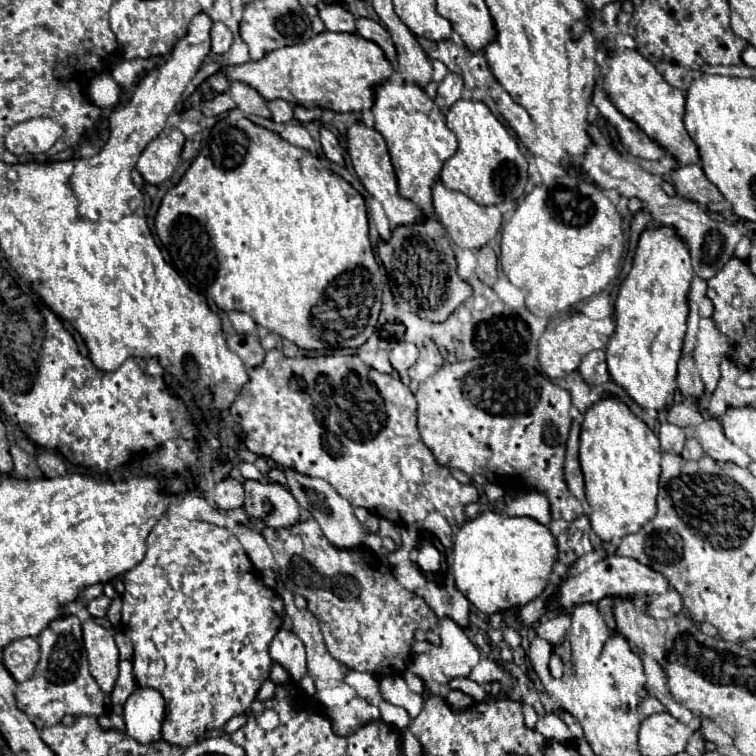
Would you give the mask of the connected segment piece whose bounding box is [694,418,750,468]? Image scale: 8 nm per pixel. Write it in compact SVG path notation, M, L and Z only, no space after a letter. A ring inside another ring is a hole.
M716 418L704 420L696 428L696 438L700 440L700 446L704 448L704 454L722 462L722 464L736 464L740 468L746 468L750 464L750 458L746 452L736 448L722 432L720 424Z

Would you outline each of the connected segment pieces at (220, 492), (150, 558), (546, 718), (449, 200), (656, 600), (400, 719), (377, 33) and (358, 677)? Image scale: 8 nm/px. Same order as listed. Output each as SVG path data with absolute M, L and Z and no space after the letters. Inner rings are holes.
M224 478L214 488L214 502L222 510L242 508L244 500L246 500L246 496L244 496L244 490L242 490L242 482L238 482L234 478Z
M162 516L148 536L148 550L140 564L124 574L124 632L134 644L132 668L138 686L154 688L164 698L166 718L162 738L188 748L202 734L220 728L228 718L246 714L272 666L268 646L280 630L284 602L262 582L240 542L228 528L180 516Z
M552 712L544 714L538 718L536 726L534 726L536 732L540 732L548 742L554 740L554 742L566 742L570 740L570 732L568 732L568 726Z
M440 180L432 188L432 202L434 202L434 210L432 212L444 224L444 228L448 232L448 238L458 248L474 248L474 250L482 248L498 232L498 228L502 224L502 214L500 214L498 206L476 204L466 194L444 188L444 184Z
M670 588L668 592L662 592L660 596L652 596L650 604L646 604L646 612L654 618L668 618L676 616L682 610L682 598Z
M380 700L378 708L380 708L384 724L388 724L388 726L392 726L396 730L406 730L406 726L410 724L410 716L408 716L408 712L404 712L404 708L388 704L386 700Z
M356 18L356 34L358 34L360 38L370 40L370 42L374 42L376 46L380 46L380 48L384 50L386 58L394 62L396 52L394 52L394 46L392 46L392 42L390 42L390 34L388 34L388 30L386 30L382 24L378 24L378 22L370 20L370 18Z
M350 670L346 672L344 676L344 682L350 684L358 696L370 700L372 704L376 704L380 700L380 692L378 692L378 682L376 678L370 674L370 672L356 672L356 670Z

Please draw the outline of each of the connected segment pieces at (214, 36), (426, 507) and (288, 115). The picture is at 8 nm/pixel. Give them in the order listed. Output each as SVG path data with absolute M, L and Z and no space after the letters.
M212 24L210 40L212 40L212 52L214 54L224 54L224 52L230 50L232 32L224 24Z
M270 350L264 358L264 362L252 370L248 370L248 384L242 386L240 394L236 396L232 404L232 412L240 416L240 430L244 432L244 446L264 458L272 458L278 466L282 468L292 468L302 476L314 476L326 480L344 500L348 500L354 508L364 508L364 510L376 510L384 518L388 518L392 524L404 526L404 524L414 524L424 520L430 512L440 512L452 526L462 526L466 516L464 516L464 506L472 504L478 500L478 490L472 484L460 484L458 480L452 478L450 470L440 466L432 452L422 444L420 434L416 430L416 400L412 392L396 378L396 374L378 374L376 370L364 366L358 356L296 356L296 358L286 358L282 356L280 350Z
M270 100L268 110L274 122L290 122L292 120L292 106L284 100Z

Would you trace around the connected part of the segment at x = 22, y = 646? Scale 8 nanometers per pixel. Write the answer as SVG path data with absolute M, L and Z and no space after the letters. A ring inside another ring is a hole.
M18 638L4 650L4 666L16 682L32 678L40 662L40 646L36 638Z

